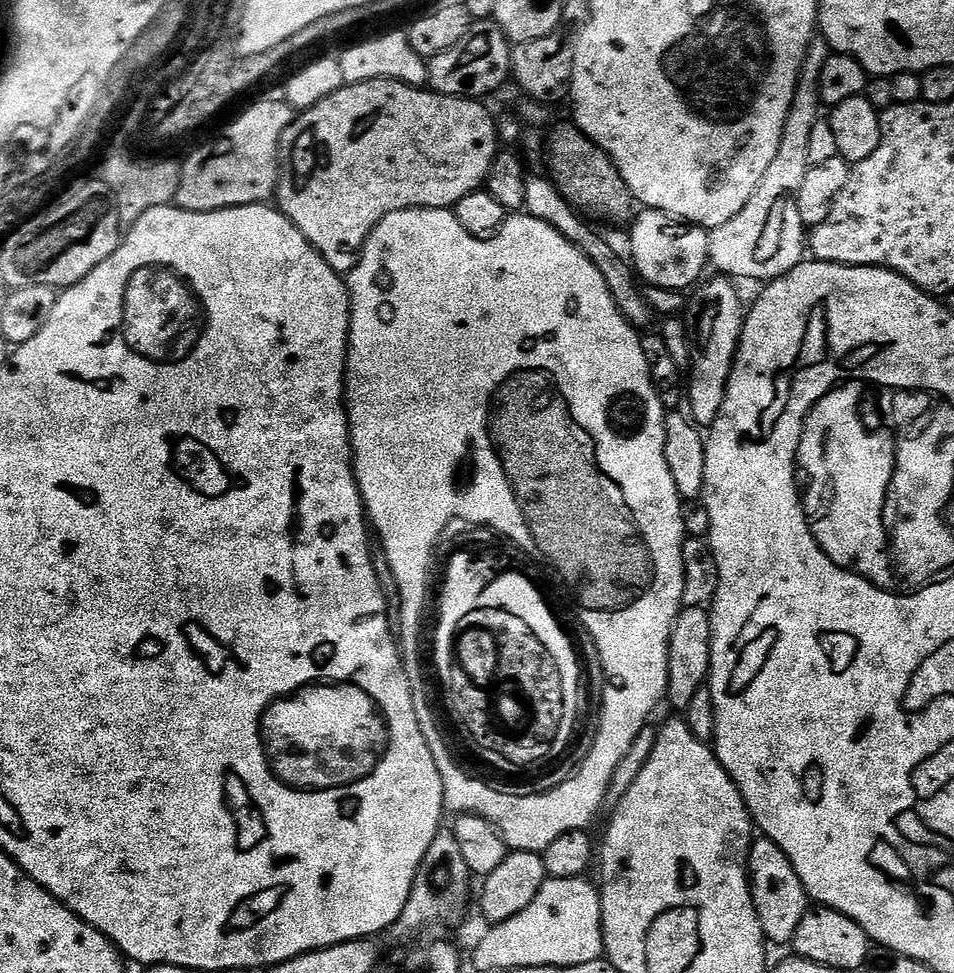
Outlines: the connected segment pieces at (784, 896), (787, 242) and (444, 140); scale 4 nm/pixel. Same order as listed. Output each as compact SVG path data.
M753 839L748 852L748 882L752 885L754 910L758 910L758 922L762 922L765 941L791 945L794 930L798 930L798 922L802 922L808 913L810 901L808 891L802 886L802 878L798 878L794 866L790 866L790 858L786 858L774 842Z
M823 38L813 39L800 71L800 80L796 84L796 93L792 99L790 114L786 118L786 126L782 130L778 154L774 154L774 162L770 162L770 170L766 170L766 178L762 178L754 198L746 202L746 206L737 216L730 218L730 222L711 229L708 258L711 267L716 267L720 271L717 273L725 277L735 278L737 281L777 280L782 274L794 270L794 266L805 259L806 229L802 214L798 214L796 195L802 186L802 178L806 178L810 167L810 133L822 119L820 75L829 55L827 42Z
M371 80L365 84L350 84L339 88L334 94L330 94L330 98L318 102L318 106L299 113L280 139L278 183L274 193L275 199L277 201L280 199L278 201L280 211L316 247L318 254L326 258L326 262L335 272L341 274L352 272L356 263L360 261L360 252L364 249L366 238L372 233L374 226L378 226L378 222L386 218L386 214L411 208L452 208L462 198L466 198L466 194L477 191L487 181L492 160L498 151L496 145L498 124L496 120L492 121L491 114L480 104L483 103L476 98L440 96L431 90L399 84L396 80Z

